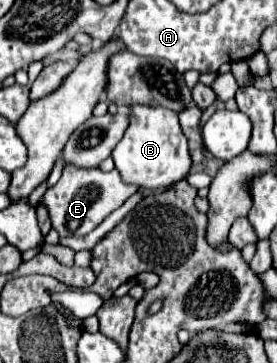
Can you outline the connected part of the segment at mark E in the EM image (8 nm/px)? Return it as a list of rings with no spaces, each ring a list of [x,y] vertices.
[[[67,166],[63,168],[59,182],[45,192],[43,202],[49,208],[53,228],[59,232],[59,236],[85,236],[91,230],[95,230],[113,210],[117,210],[137,190],[137,186],[129,186],[121,180],[119,170],[101,172],[99,168]]]

